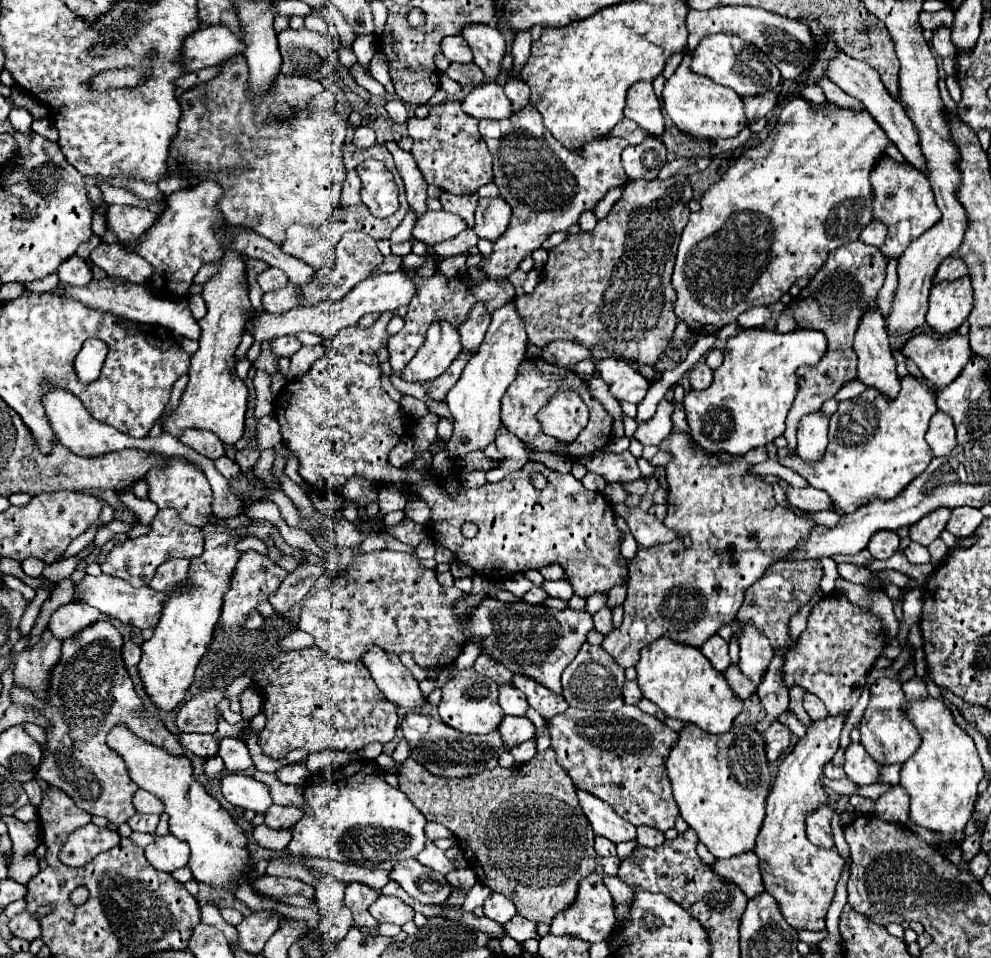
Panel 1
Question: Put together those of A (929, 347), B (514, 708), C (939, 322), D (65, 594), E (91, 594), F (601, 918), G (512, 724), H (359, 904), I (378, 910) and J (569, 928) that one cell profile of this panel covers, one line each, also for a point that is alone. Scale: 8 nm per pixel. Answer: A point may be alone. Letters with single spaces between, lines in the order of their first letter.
A
B
C
D
E
F J
G
H
I

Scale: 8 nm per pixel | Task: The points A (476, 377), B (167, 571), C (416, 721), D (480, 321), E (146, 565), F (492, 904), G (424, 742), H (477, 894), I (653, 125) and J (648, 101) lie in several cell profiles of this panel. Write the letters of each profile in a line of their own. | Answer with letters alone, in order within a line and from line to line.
A
B
C G
D
E
F
H
I J

